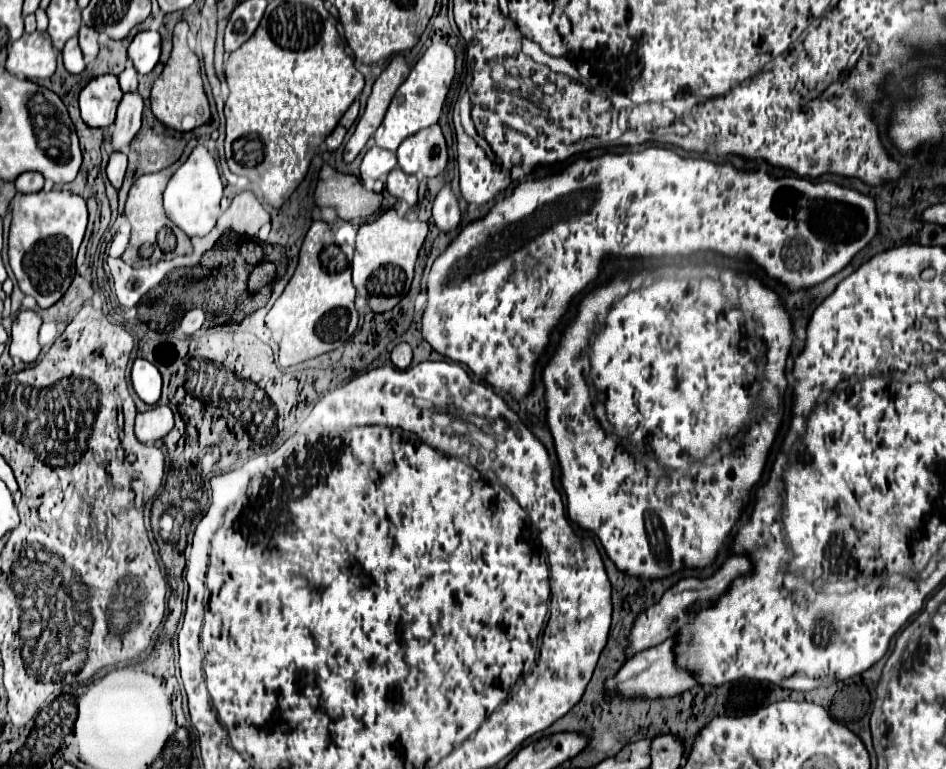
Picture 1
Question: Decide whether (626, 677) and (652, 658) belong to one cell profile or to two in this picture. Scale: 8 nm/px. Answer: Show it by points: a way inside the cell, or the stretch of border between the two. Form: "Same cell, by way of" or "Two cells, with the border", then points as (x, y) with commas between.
Same cell, by way of (642, 655)

